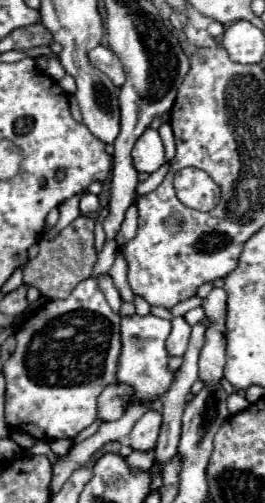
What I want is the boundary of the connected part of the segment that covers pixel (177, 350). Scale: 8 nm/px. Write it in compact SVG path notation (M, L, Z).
M165 316L173 322L173 330L167 338L167 352L169 356L183 356L185 348L189 344L189 334L191 334L191 326L183 320L183 318L175 318L175 316Z

